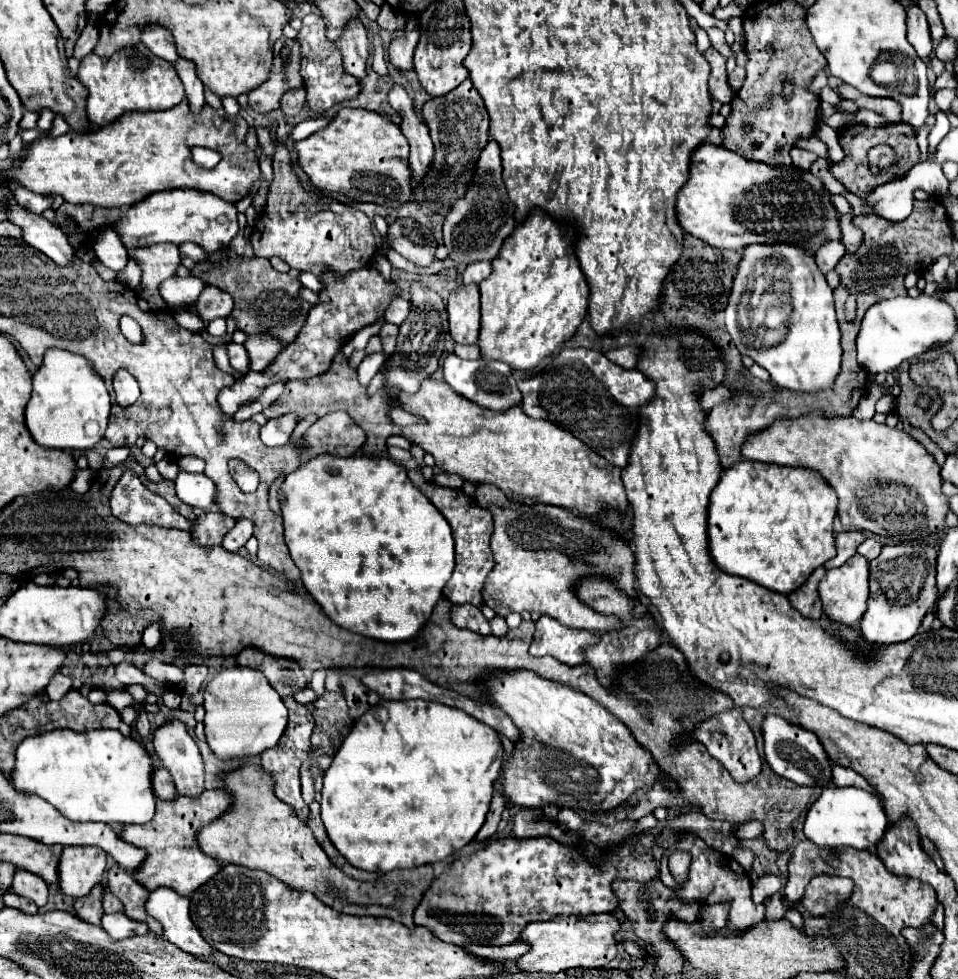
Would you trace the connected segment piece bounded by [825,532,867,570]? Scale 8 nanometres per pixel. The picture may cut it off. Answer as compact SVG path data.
M839 532L835 534L835 546L837 546L837 556L825 562L825 568L837 568L843 566L855 552L857 546L867 538L865 532Z

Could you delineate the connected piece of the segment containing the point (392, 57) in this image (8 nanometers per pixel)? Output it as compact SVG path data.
M411 30L407 32L403 38L397 38L391 42L389 46L389 62L399 68L399 70L411 70L411 62L413 62L413 50L417 46L419 40L419 30Z

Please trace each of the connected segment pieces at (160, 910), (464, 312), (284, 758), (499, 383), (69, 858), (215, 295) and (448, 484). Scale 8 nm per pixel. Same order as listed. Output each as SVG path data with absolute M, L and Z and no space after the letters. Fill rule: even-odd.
M157 888L149 892L149 900L145 904L147 914L151 914L163 928L163 938L185 950L187 954L211 960L215 948L205 942L189 916L189 898L177 894L171 888Z
M459 286L447 300L449 334L455 342L475 344L479 336L479 286Z
M275 746L261 754L263 770L275 776L275 796L289 804L303 822L307 822L309 818L309 806L303 802L299 786L299 768L305 758L307 750L301 752L291 746Z
M449 354L443 362L443 380L463 398L489 410L505 410L507 406L513 406L513 402L521 402L521 392L511 374L511 368L503 362L461 360L459 356Z
M67 846L63 848L61 860L59 860L59 888L65 896L81 898L91 892L93 886L101 884L103 872L105 872L105 852L97 846Z
M207 286L207 290L197 298L197 310L205 320L227 318L233 312L233 298L215 286Z
M439 472L433 476L433 482L437 482L439 486L445 486L445 488L461 488L461 484L465 482L461 476L457 474L447 474L447 472Z

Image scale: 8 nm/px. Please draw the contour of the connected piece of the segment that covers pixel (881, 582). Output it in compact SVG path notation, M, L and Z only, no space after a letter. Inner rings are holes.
M911 544L883 546L879 558L869 562L869 586L871 594L867 600L867 610L859 622L859 630L865 642L871 644L895 644L905 642L917 634L921 618L935 606L935 548L915 548ZM883 562L891 564L881 568Z

